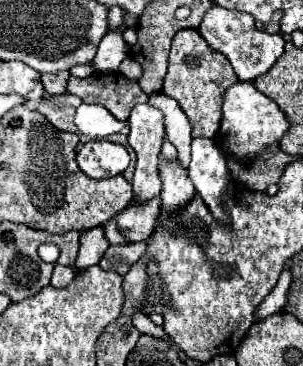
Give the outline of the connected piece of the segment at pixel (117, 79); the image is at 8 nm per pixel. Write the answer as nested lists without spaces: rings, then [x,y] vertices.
[[[120,72],[92,74],[90,78],[70,76],[66,90],[80,96],[86,104],[104,106],[118,120],[128,120],[132,106],[148,102],[148,94],[140,90],[138,82],[122,76]]]

